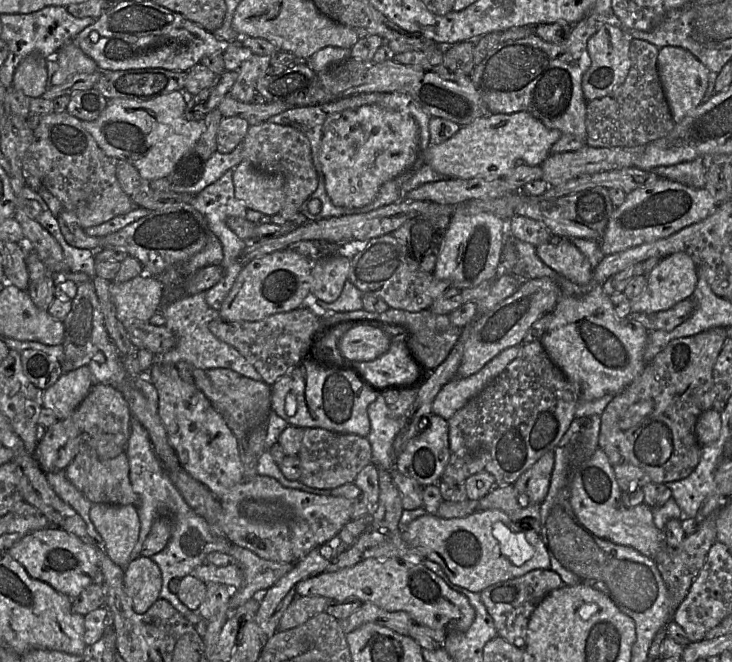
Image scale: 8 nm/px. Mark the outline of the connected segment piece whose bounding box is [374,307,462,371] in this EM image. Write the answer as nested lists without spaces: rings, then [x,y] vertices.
[[[390,307],[382,313],[374,312],[374,315],[379,315],[376,323],[382,326],[391,325],[402,332],[412,358],[425,371],[434,370],[447,358],[462,332],[461,328],[450,322],[449,315],[437,315],[430,309],[409,312]]]

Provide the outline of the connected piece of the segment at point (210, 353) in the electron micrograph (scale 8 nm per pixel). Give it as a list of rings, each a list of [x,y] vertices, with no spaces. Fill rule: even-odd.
[[[205,293],[185,295],[182,298],[161,306],[159,312],[165,318],[165,327],[176,337],[176,345],[165,354],[157,357],[157,362],[173,364],[186,361],[197,369],[208,370],[225,368],[237,372],[242,377],[262,381],[261,375],[232,346],[216,338],[209,330],[208,324],[220,318],[219,310],[211,308],[205,301]]]

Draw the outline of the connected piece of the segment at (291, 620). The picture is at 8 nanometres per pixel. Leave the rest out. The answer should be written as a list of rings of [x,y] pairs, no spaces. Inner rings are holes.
[[[302,596],[295,597],[293,602],[284,611],[278,630],[289,630],[304,624],[313,616],[325,612],[333,601],[324,596]]]

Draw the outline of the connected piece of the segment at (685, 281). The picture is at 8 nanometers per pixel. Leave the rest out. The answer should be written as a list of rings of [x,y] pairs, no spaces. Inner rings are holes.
[[[685,252],[662,258],[647,277],[644,290],[631,300],[632,312],[668,310],[680,301],[690,298],[699,279],[694,261]]]

